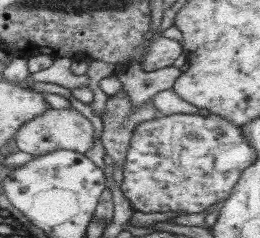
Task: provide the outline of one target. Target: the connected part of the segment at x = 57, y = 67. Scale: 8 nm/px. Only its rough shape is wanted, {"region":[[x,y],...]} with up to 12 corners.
{"region":[[54,58],[50,67],[31,74],[33,82],[68,90],[87,87],[89,78],[74,75],[68,58]]}

